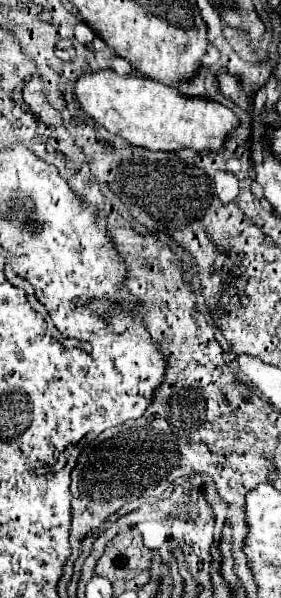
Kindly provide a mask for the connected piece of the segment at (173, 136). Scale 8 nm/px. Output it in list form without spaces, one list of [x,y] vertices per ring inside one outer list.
[[[109,69],[83,75],[77,81],[75,91],[81,109],[101,127],[123,137],[131,145],[151,151],[219,151],[227,133],[239,123],[235,113],[221,103],[199,97],[183,97],[183,93],[179,93],[175,87],[145,77],[123,77]]]

